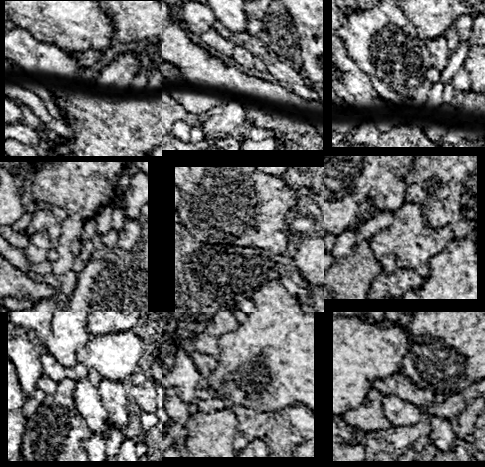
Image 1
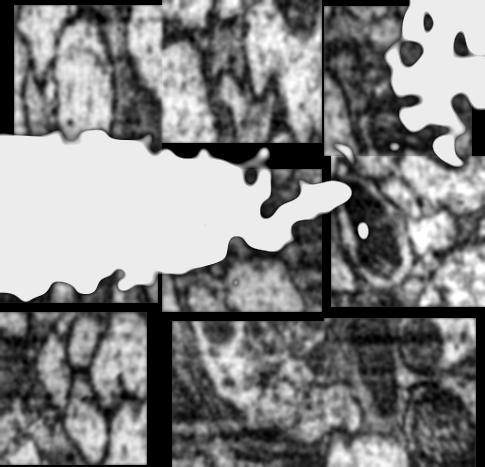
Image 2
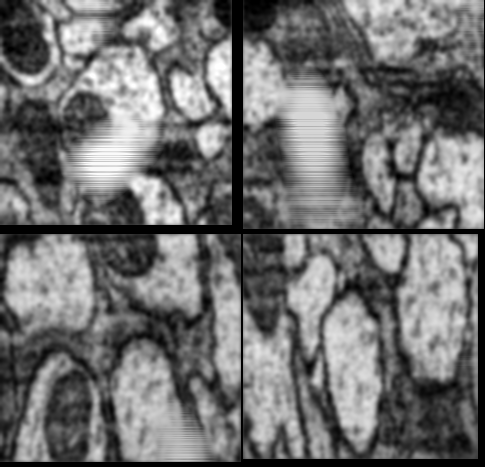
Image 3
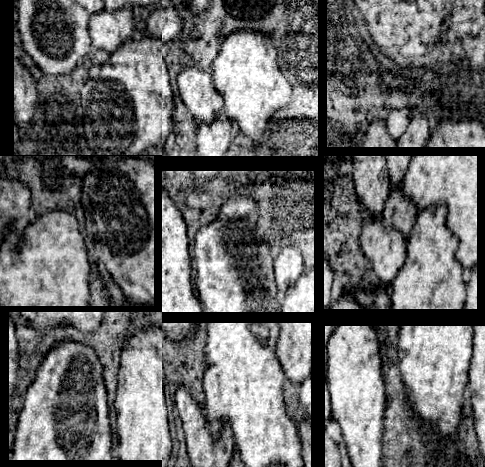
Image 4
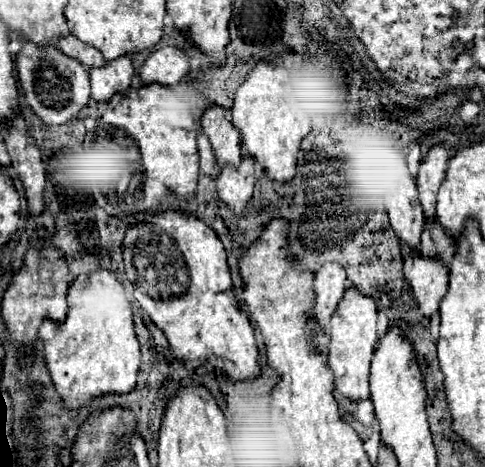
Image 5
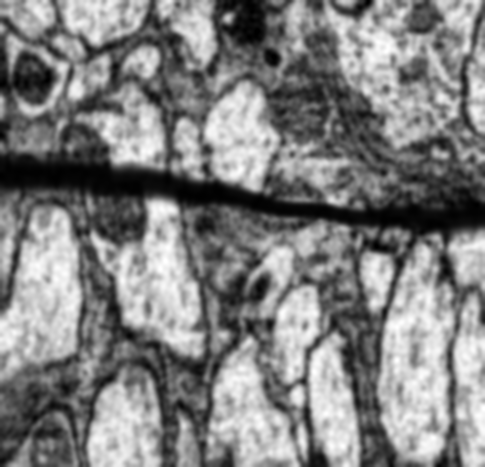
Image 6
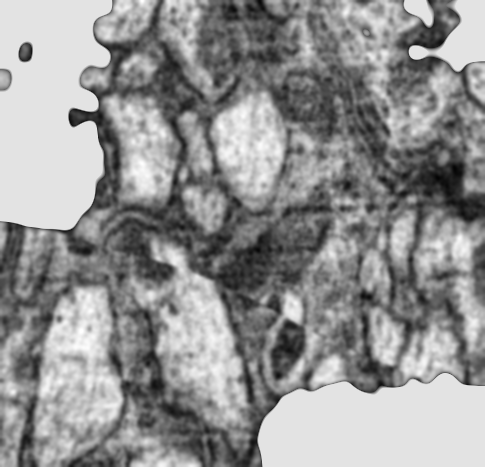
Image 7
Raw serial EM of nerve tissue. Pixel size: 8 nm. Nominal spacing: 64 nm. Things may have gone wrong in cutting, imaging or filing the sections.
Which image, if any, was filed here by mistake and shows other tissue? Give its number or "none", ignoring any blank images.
1

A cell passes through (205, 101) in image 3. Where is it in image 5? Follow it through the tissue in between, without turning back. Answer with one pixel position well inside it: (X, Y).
(216, 125)

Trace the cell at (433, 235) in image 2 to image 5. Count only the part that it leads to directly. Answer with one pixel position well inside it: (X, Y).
(115, 77)

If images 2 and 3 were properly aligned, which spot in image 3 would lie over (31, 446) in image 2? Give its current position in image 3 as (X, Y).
(328, 242)

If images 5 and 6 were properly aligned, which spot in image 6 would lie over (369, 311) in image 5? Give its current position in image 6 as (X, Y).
(318, 288)

